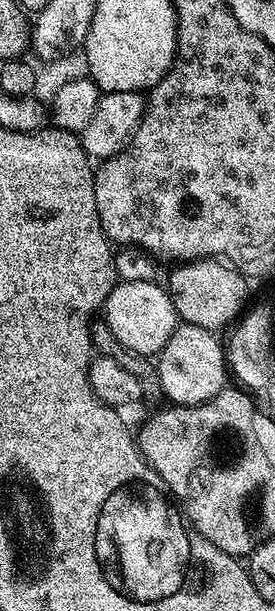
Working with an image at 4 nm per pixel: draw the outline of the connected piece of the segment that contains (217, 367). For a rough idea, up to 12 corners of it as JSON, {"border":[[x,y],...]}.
{"border":[[177,323],[154,372],[176,406],[226,386],[217,333]]}

